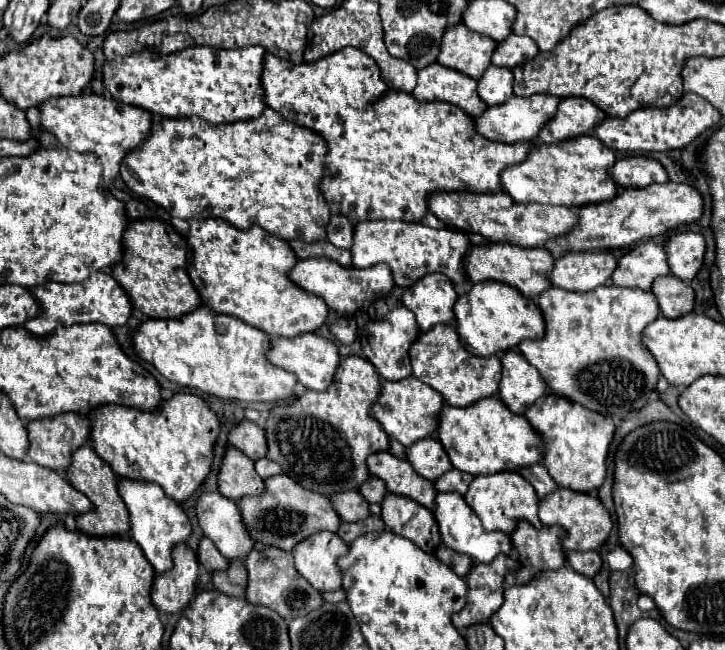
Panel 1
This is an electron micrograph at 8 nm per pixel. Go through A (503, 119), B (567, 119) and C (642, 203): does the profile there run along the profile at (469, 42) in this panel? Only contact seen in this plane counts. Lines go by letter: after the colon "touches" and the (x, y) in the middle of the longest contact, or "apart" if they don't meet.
A: apart
B: apart
C: apart

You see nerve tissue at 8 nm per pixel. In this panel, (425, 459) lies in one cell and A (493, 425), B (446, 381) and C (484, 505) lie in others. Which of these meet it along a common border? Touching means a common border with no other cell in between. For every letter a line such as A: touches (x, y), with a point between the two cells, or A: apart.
A: touches (445, 450)
B: apart
C: apart

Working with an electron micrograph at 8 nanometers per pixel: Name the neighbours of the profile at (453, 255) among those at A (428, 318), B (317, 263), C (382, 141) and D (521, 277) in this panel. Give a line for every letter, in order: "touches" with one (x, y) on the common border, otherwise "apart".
A: touches (432, 272)
B: touches (377, 264)
C: touches (388, 219)
D: touches (464, 263)

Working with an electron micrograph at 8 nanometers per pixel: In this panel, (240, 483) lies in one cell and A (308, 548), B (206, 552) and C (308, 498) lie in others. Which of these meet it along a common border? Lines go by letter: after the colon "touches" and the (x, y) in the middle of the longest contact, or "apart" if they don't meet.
A: apart
B: apart
C: touches (254, 495)

